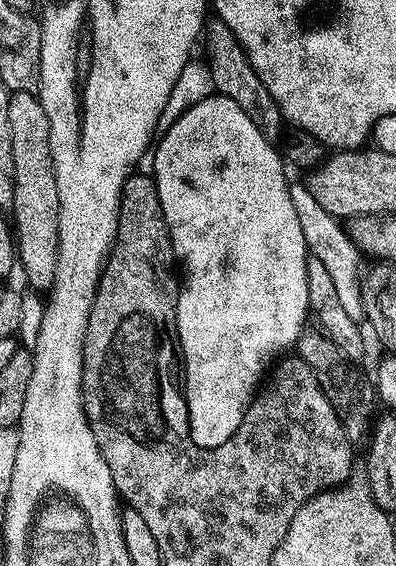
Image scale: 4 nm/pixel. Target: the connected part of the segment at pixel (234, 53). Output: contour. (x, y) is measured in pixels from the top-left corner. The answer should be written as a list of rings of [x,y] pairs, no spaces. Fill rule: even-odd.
[[[212,17],[206,23],[206,39],[207,35],[208,47],[212,50],[210,66],[216,91],[230,97],[230,101],[235,101],[238,109],[242,109],[242,113],[246,113],[246,117],[250,117],[250,121],[254,121],[254,125],[258,125],[258,129],[267,139],[279,140],[281,138],[280,127],[285,126],[284,115],[278,109],[274,97],[270,97],[266,85],[262,85],[258,73],[254,73],[254,69],[250,65],[242,45],[234,37],[234,33],[222,20]]]

